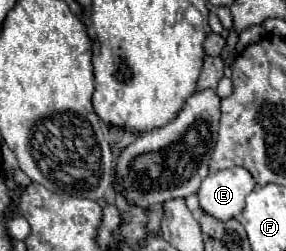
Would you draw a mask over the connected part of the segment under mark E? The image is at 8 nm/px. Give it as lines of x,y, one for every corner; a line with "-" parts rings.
243,167
211,171
199,191
199,205
205,213
219,221
229,221
241,215
245,207
245,197
253,191
255,181
251,173

